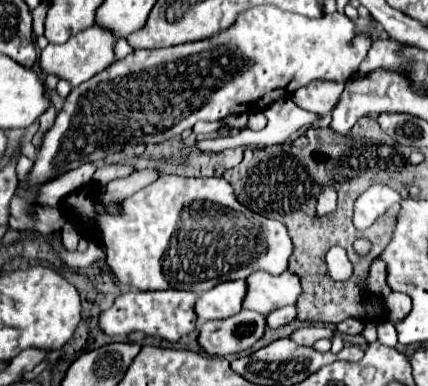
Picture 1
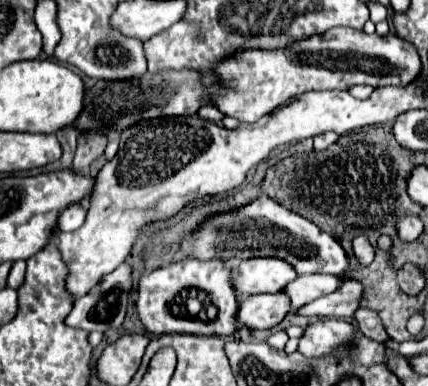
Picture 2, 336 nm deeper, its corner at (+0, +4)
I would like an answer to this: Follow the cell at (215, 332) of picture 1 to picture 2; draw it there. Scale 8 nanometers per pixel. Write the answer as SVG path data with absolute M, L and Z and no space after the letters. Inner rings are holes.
M258 294L240 302L236 320L250 330L268 330L284 320L290 312L290 300L286 294Z

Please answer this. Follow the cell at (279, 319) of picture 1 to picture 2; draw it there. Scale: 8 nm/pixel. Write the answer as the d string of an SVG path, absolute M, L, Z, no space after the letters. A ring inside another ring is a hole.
M356 280L342 282L342 286L322 298L308 302L306 306L298 308L298 316L318 316L318 318L342 318L348 320L358 310L358 302L362 296L362 284Z

